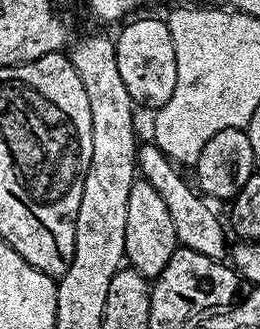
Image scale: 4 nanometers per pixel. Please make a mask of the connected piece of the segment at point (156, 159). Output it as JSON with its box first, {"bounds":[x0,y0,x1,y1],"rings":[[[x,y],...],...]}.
{"bounds":[137,143,229,259],"rings":[[[154,143],[140,144],[137,149],[137,169],[142,180],[153,183],[153,187],[157,187],[157,193],[161,195],[161,199],[165,199],[165,207],[169,207],[169,219],[173,219],[176,242],[182,248],[201,251],[201,255],[209,255],[216,259],[223,259],[228,256],[229,244],[227,245],[227,237],[229,238],[229,233],[225,228],[224,218],[222,221],[206,205],[208,202],[194,188],[191,190],[187,186],[186,179],[178,173],[180,170],[177,168],[176,162],[165,156],[159,150],[158,145]]]}

